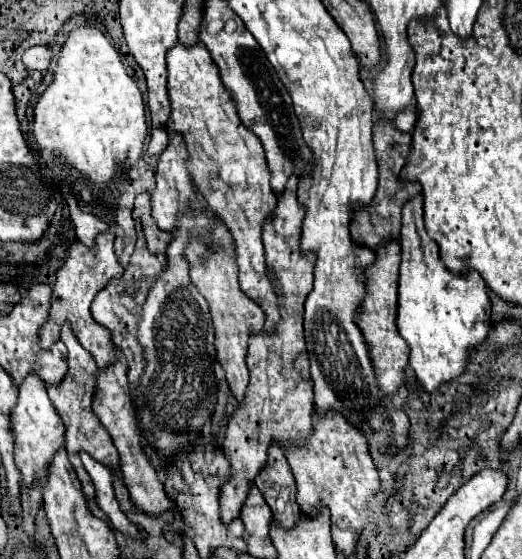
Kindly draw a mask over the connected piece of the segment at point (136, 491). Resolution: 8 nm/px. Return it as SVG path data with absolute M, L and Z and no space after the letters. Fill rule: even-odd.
M118 360L116 364L112 364L108 370L100 370L98 374L98 390L94 396L94 412L100 418L100 422L104 424L104 428L110 432L114 446L120 454L120 466L122 466L122 474L124 474L124 484L130 490L130 498L132 502L144 510L150 516L162 514L166 510L170 510L174 504L168 498L168 494L164 492L164 486L150 462L150 458L146 456L146 452L142 450L140 444L140 432L138 432L138 422L136 422L136 414L132 408L132 400L130 400L130 388L128 388L128 376L126 376L128 364L126 360Z

